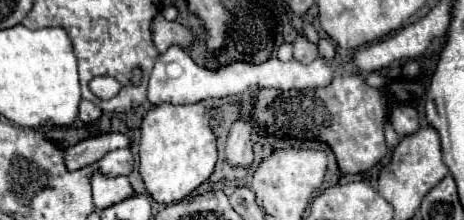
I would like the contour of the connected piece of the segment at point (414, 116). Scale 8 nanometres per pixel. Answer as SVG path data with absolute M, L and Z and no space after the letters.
M409 102L393 106L389 120L391 120L395 132L401 134L401 136L409 136L409 134L413 134L413 132L419 130L419 112Z

